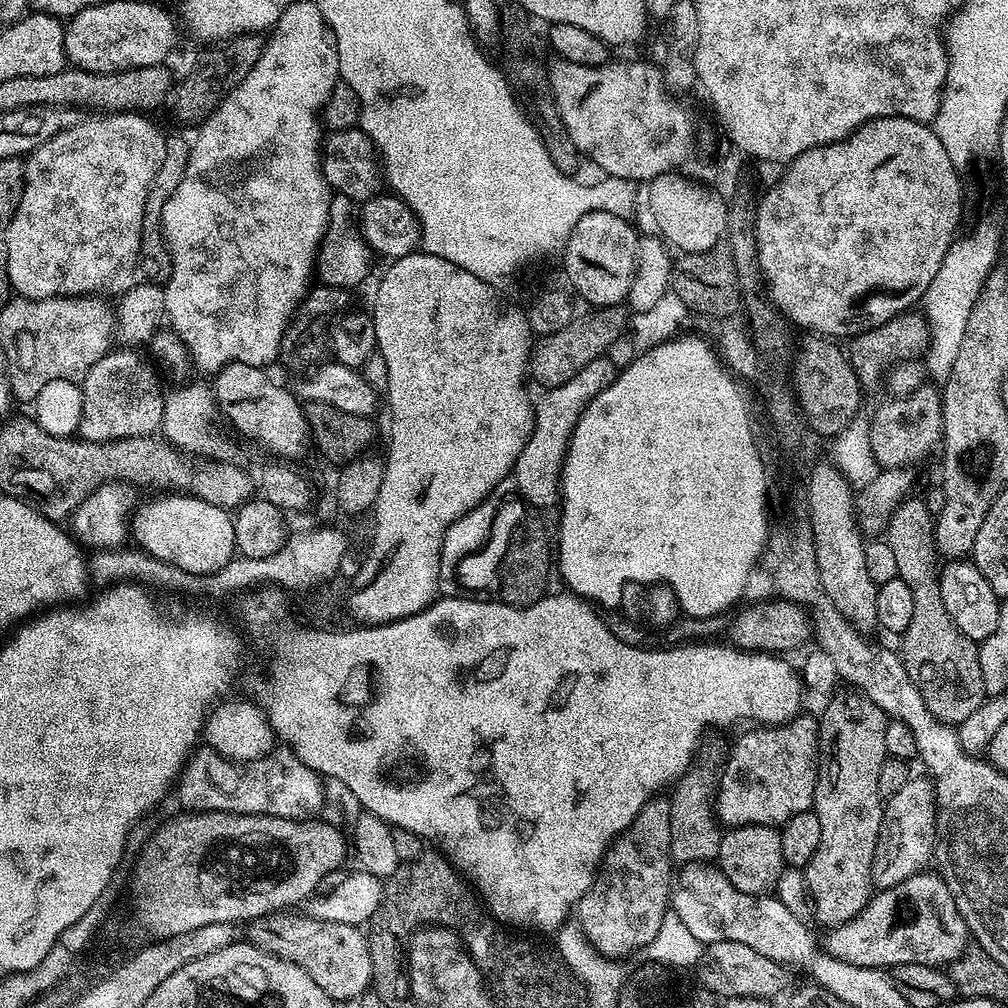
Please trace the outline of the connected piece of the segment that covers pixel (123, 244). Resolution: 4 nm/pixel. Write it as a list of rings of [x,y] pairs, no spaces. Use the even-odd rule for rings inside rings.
[[[115,111],[113,114],[96,114],[93,118],[86,118],[78,126],[74,126],[70,130],[62,130],[62,134],[58,134],[54,138],[50,138],[50,142],[46,142],[42,146],[38,146],[27,157],[24,166],[24,189],[22,190],[22,202],[18,202],[18,210],[14,214],[14,218],[10,222],[10,230],[6,234],[6,250],[8,251],[8,283],[11,291],[16,296],[25,296],[31,300],[41,300],[42,298],[50,298],[51,296],[86,296],[89,294],[108,294],[104,292],[116,292],[115,294],[123,294],[129,292],[134,285],[138,283],[138,277],[142,272],[142,253],[140,250],[140,235],[142,234],[142,218],[146,214],[146,198],[148,191],[152,185],[153,178],[158,174],[158,166],[162,166],[162,158],[166,154],[166,139],[165,133],[160,133],[150,121],[147,120],[147,115],[137,114],[133,112]]]

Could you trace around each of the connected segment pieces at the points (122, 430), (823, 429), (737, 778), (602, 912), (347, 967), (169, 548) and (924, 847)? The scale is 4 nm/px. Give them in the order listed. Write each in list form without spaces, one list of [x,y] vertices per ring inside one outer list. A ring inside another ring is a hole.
[[[125,349],[110,350],[90,368],[90,372],[82,382],[84,397],[82,398],[83,412],[79,435],[85,440],[106,442],[107,440],[150,436],[163,425],[166,392],[165,389],[160,389],[157,371],[148,360],[147,363],[140,355],[130,352],[131,349]]]
[[[812,338],[812,341],[804,348],[804,353],[800,356],[800,366],[798,368],[798,399],[804,413],[808,418],[808,425],[817,436],[821,438],[835,438],[839,436],[844,428],[849,428],[857,419],[860,412],[860,384],[861,377],[856,375],[852,369],[851,359],[839,348],[839,343],[829,342],[824,338]]]
[[[815,715],[795,716],[789,724],[756,726],[736,740],[728,761],[718,772],[716,785],[716,819],[725,829],[761,824],[779,829],[794,814],[802,814],[812,808],[816,768],[820,765],[820,730]]]
[[[652,798],[645,804],[638,818],[616,837],[604,853],[600,862],[600,871],[596,873],[596,882],[576,905],[574,912],[578,917],[580,929],[595,948],[607,960],[623,961],[623,956],[643,953],[658,934],[663,916],[670,911],[670,887],[668,879],[672,876],[674,861],[670,854],[670,803],[664,798]]]
[[[273,914],[251,925],[251,939],[260,948],[302,966],[333,1002],[352,1000],[373,983],[368,937],[357,925],[315,920],[312,916]]]
[[[156,494],[130,516],[130,536],[148,555],[190,574],[221,570],[237,555],[229,509],[210,506],[202,498],[183,494]]]
[[[909,778],[898,794],[887,797],[872,867],[872,883],[877,889],[893,888],[895,884],[906,882],[906,878],[919,876],[933,863],[936,850],[936,794],[933,781],[923,779]]]

